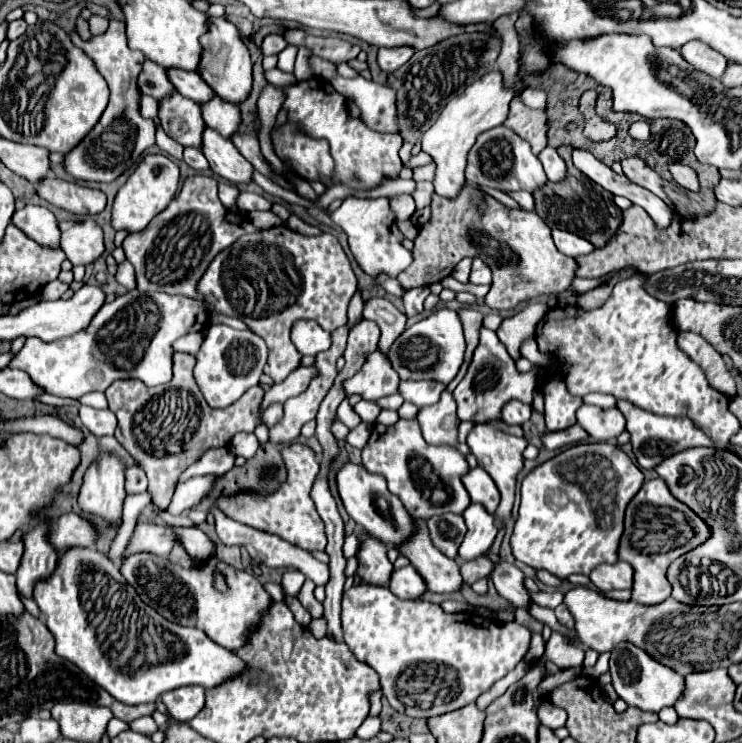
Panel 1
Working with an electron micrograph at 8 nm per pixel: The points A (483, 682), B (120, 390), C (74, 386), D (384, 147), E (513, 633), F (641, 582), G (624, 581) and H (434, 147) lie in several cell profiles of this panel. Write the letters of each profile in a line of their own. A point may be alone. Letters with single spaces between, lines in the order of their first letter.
A E
B
C
D
F
G
H

